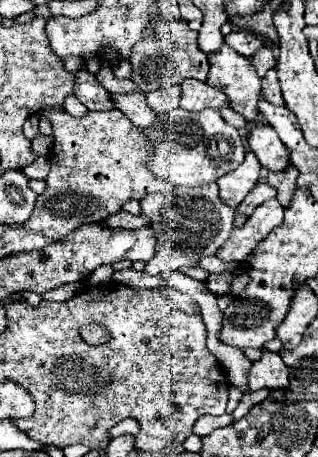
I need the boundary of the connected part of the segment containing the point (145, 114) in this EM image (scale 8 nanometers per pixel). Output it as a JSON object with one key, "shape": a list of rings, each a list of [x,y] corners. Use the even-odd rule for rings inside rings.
{"shape":[[[111,93],[111,101],[137,127],[151,127],[157,121],[157,113],[149,109],[143,93]]]}

